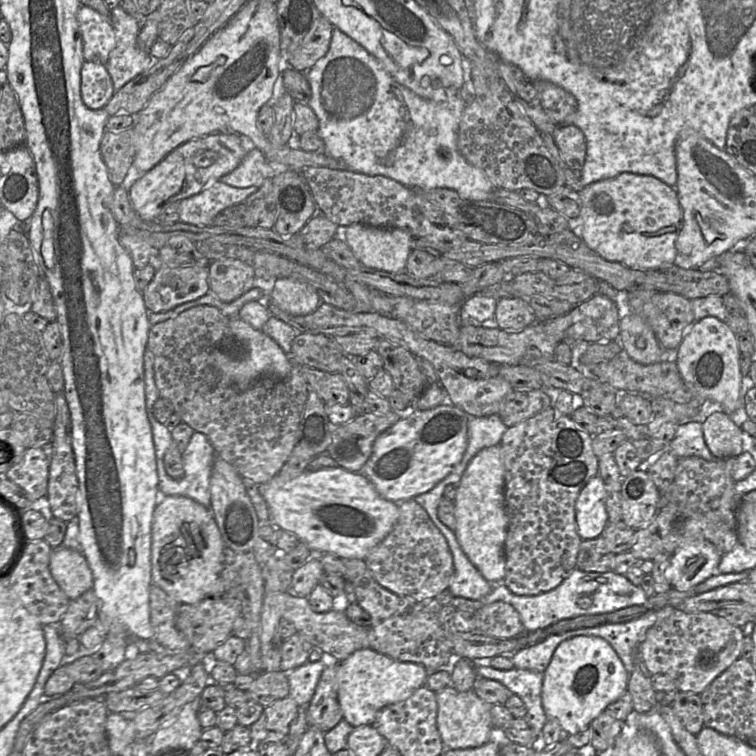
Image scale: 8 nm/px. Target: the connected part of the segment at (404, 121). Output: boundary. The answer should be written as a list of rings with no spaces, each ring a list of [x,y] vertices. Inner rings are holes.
[[[336,27],[333,28],[331,42],[327,53],[320,58],[313,65],[313,67],[306,71],[305,76],[311,89],[311,96],[307,102],[307,105],[312,108],[318,118],[319,126],[316,132],[324,142],[324,152],[329,154],[334,159],[343,162],[347,166],[348,170],[370,176],[382,175],[393,179],[411,189],[425,190],[434,188],[448,188],[456,191],[463,199],[471,201],[491,200],[492,193],[496,187],[492,184],[484,171],[467,162],[458,150],[458,128],[464,109],[468,103],[468,101],[461,96],[461,90],[457,92],[456,95],[447,95],[447,98],[442,100],[434,100],[415,94],[413,91],[397,82],[387,71],[381,61],[370,54],[364,47],[353,40],[350,36]]]

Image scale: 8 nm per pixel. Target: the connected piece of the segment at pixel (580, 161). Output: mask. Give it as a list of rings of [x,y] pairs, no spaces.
[[[559,124],[553,133],[559,151],[572,171],[581,170],[586,158],[586,139],[582,130],[573,124]]]

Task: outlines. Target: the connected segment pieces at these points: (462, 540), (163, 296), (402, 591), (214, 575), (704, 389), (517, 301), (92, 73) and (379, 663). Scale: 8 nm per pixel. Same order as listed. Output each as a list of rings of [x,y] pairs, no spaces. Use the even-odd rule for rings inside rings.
[[[500,445],[484,448],[472,458],[458,483],[454,504],[455,535],[464,553],[490,583],[495,585],[503,582],[505,576],[504,544],[508,522],[505,507],[505,467]]]
[[[161,266],[142,292],[149,313],[166,312],[210,291],[207,266]]]
[[[414,499],[399,503],[399,515],[394,528],[364,560],[382,587],[418,602],[435,598],[448,589],[453,575],[453,556],[446,538]]]
[[[182,495],[162,496],[154,510],[152,523],[152,583],[161,587],[177,603],[194,604],[209,596],[225,566],[225,543],[210,508]]]
[[[713,316],[695,321],[685,333],[678,349],[676,365],[679,372],[698,400],[718,402],[729,416],[744,406],[740,396],[742,375],[737,335],[726,321]]]
[[[502,297],[497,300],[495,321],[500,329],[521,331],[535,323],[537,318],[526,299]]]
[[[85,61],[81,68],[81,97],[92,110],[104,108],[115,94],[105,65]]]
[[[371,648],[356,650],[337,665],[337,698],[343,719],[354,728],[373,725],[382,708],[407,699],[425,684],[429,674],[418,663],[398,661]]]

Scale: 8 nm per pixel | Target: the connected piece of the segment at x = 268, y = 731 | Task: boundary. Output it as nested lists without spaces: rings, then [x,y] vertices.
[[[290,695],[263,707],[258,720],[249,727],[253,742],[284,741],[298,707]]]

